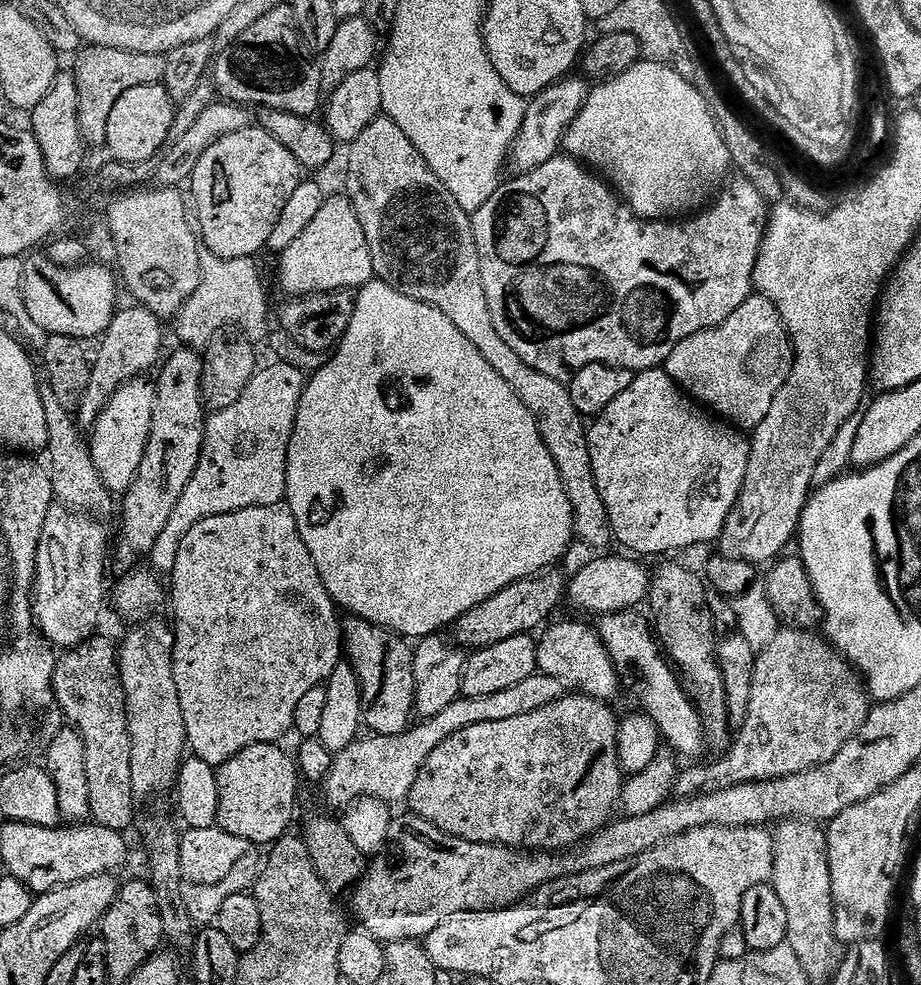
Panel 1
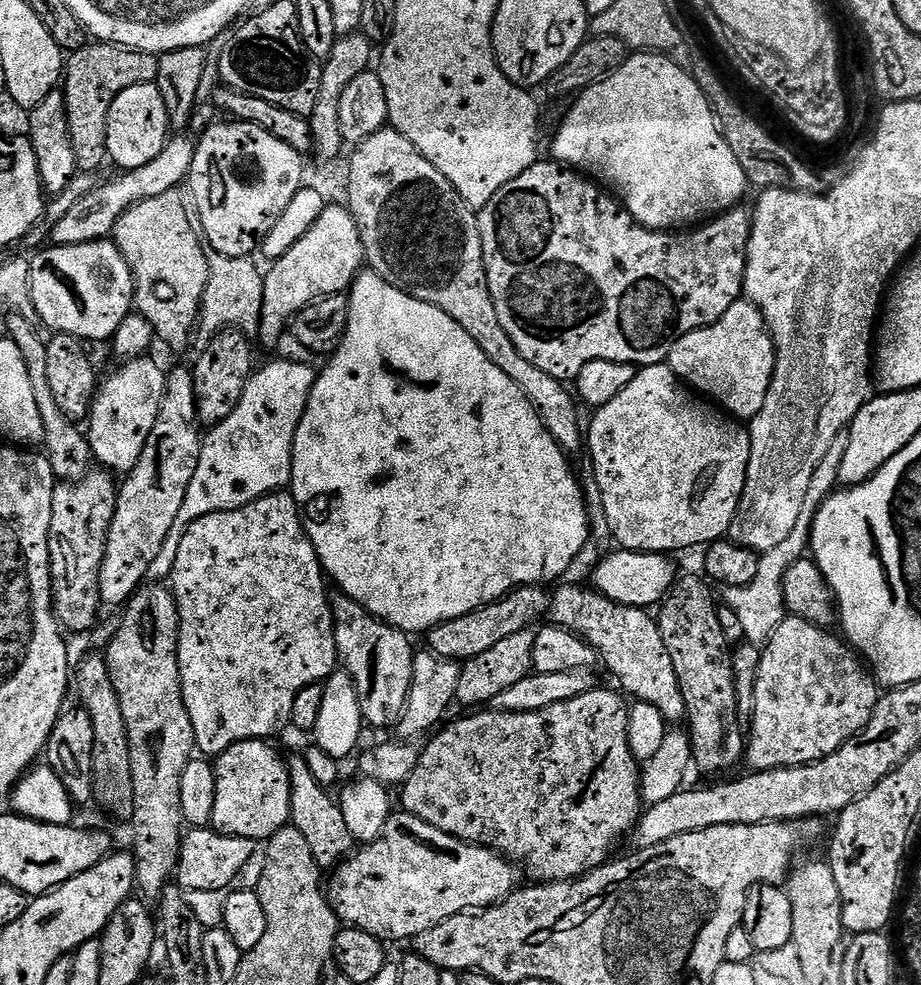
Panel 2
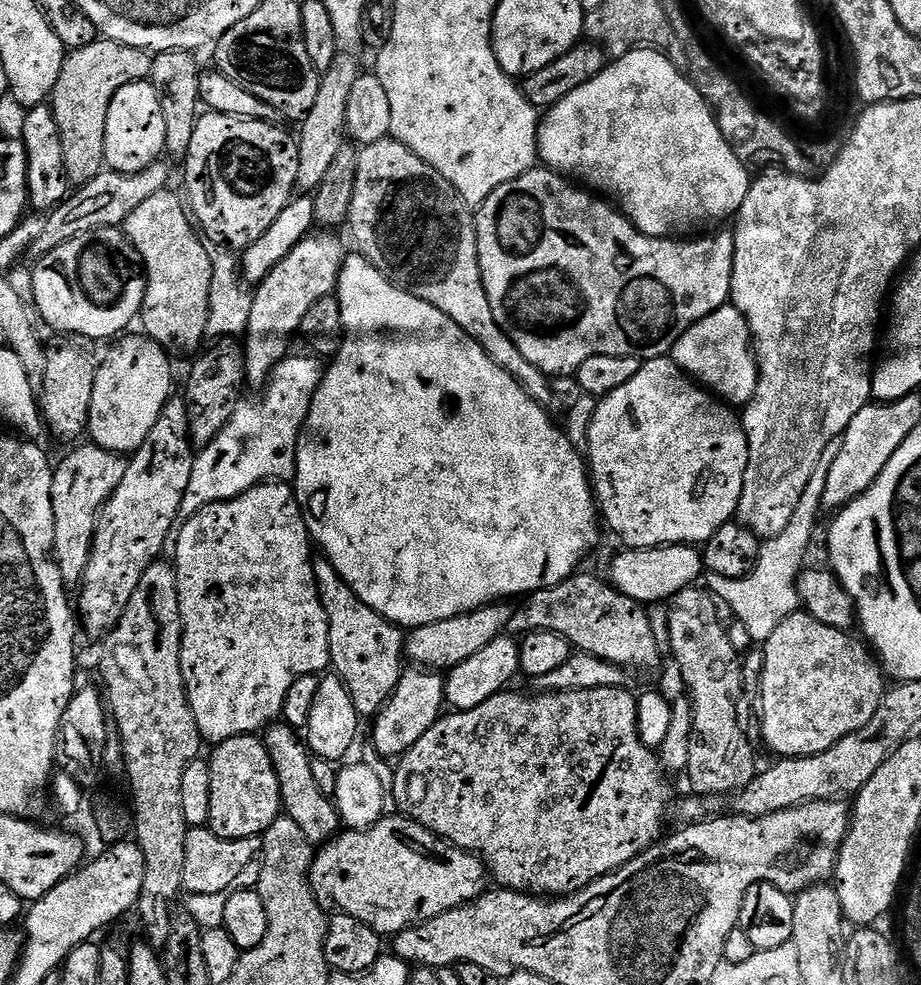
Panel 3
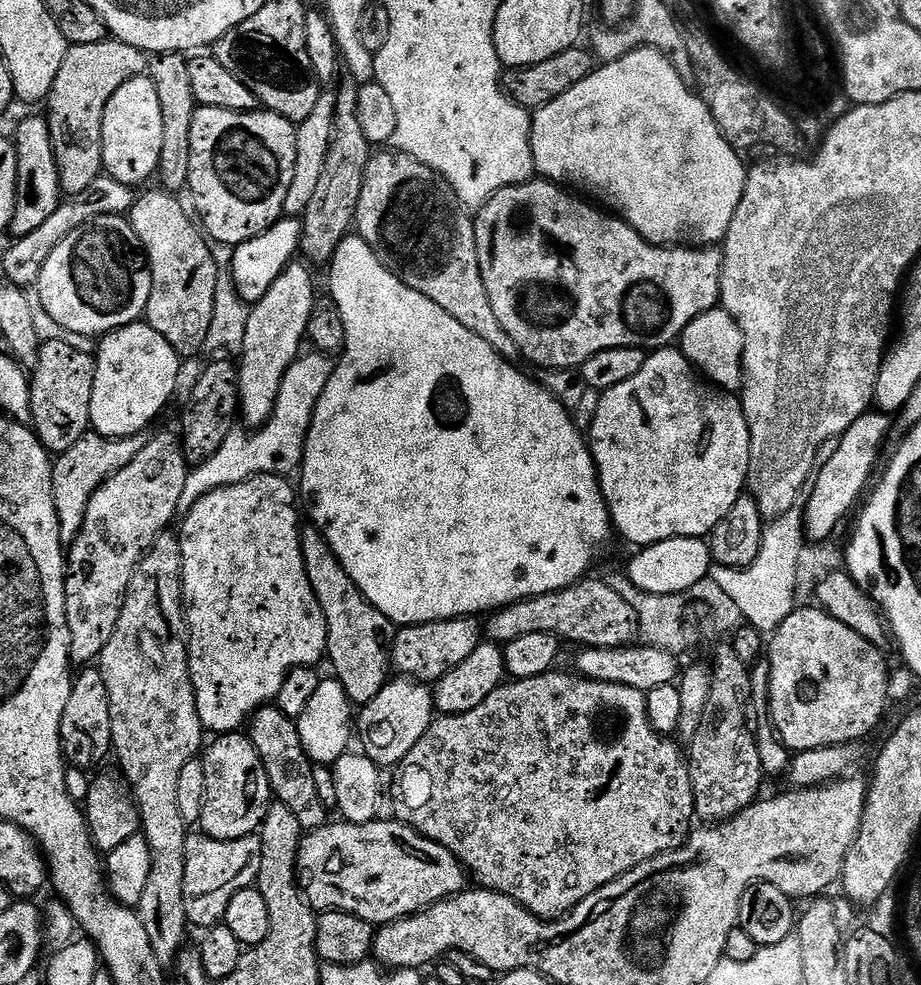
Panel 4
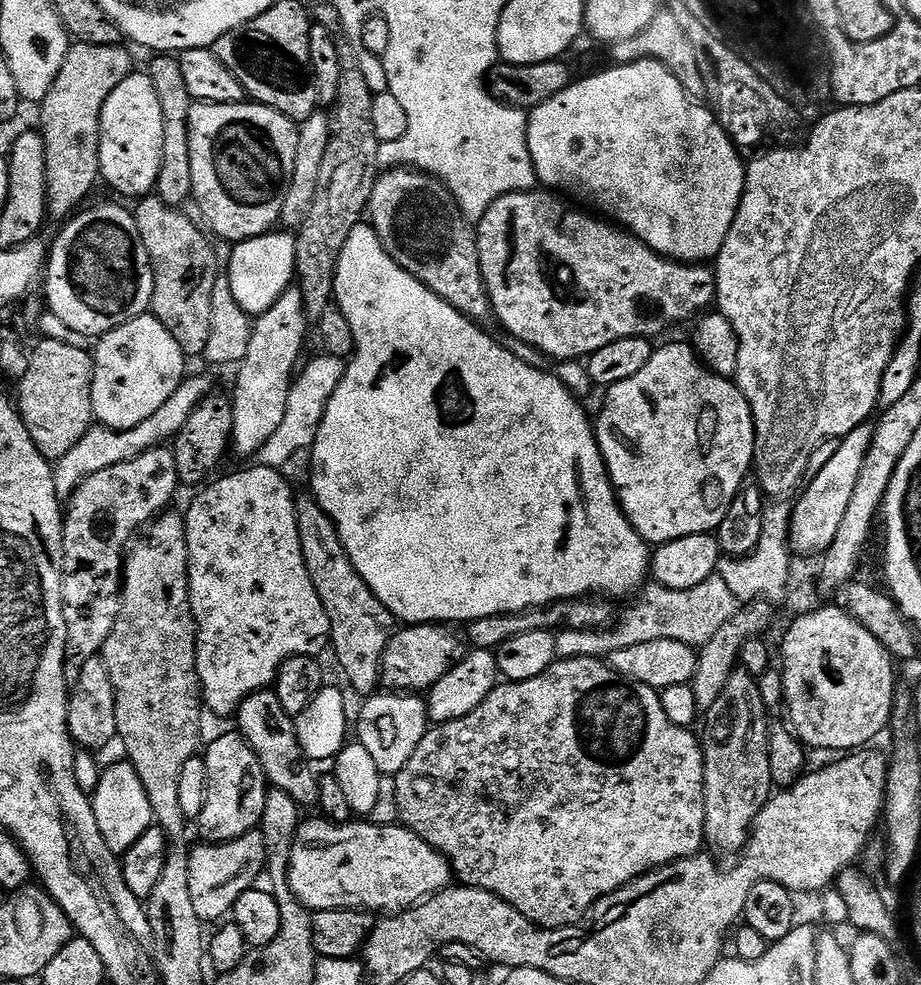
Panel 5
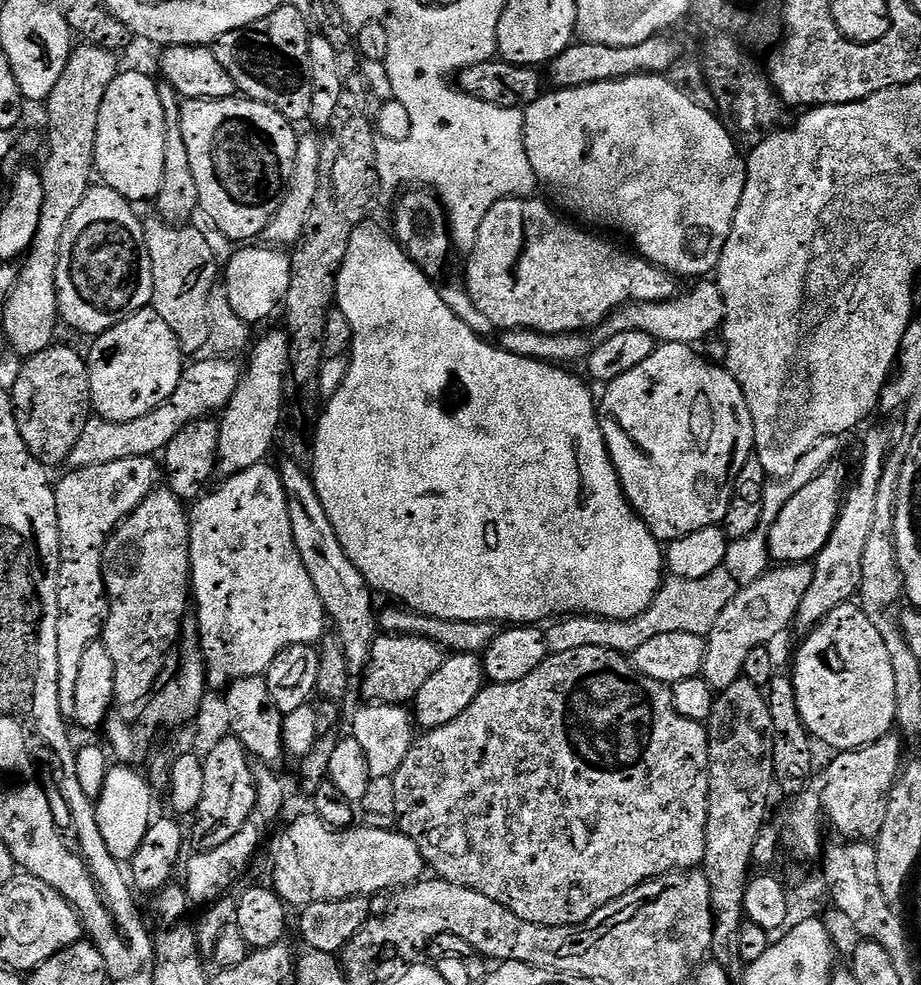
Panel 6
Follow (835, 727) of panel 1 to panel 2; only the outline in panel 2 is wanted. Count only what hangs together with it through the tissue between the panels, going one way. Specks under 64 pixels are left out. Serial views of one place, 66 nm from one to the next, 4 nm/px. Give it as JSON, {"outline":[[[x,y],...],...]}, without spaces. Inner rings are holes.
{"outline":[[[788,614],[767,644],[763,645],[754,690],[750,735],[746,740],[746,764],[749,764],[749,769],[765,772],[813,764],[837,752],[851,736],[856,736],[870,722],[881,698],[881,689],[861,657],[839,635],[836,637],[832,634],[827,628]]]}

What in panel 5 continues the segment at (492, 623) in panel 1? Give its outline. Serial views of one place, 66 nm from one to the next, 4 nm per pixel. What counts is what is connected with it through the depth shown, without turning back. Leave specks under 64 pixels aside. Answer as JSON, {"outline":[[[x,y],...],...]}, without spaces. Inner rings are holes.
{"outline":[[[413,624],[393,631],[390,642],[382,654],[380,679],[383,687],[405,694],[420,694],[432,688],[466,655],[466,640],[448,624]]]}

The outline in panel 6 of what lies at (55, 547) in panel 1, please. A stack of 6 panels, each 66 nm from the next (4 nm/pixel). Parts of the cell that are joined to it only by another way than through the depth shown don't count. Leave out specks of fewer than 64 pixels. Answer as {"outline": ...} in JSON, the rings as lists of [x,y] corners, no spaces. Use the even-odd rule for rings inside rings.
{"outline":[[[223,358],[189,363],[178,382],[178,390],[174,390],[174,394],[170,394],[170,398],[162,402],[162,406],[150,410],[150,414],[142,414],[142,418],[137,420],[114,422],[93,415],[86,422],[86,430],[82,430],[74,450],[70,452],[67,467],[74,469],[102,466],[106,462],[118,462],[122,458],[155,457],[163,453],[168,444],[174,442],[174,436],[190,422],[203,420],[227,408],[242,377],[242,368],[235,362],[235,359]]]}

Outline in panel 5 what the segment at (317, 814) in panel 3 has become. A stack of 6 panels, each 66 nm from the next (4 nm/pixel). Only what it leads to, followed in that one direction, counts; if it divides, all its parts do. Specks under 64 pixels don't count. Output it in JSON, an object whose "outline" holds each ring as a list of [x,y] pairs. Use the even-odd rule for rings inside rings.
{"outline":[[[274,690],[251,692],[234,713],[235,727],[240,737],[254,750],[258,762],[264,771],[264,779],[269,785],[294,798],[301,806],[319,805],[320,781],[317,773],[312,773],[313,765],[306,759],[302,746],[298,742],[296,721],[286,710],[282,710],[282,702],[278,702],[278,694]]]}

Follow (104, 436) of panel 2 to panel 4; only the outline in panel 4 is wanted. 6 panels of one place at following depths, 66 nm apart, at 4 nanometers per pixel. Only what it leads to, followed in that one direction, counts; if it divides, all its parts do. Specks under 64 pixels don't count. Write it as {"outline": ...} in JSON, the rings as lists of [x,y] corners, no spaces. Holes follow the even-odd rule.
{"outline":[[[146,322],[115,328],[99,344],[100,349],[94,352],[96,373],[94,394],[90,398],[91,431],[108,440],[141,435],[143,428],[154,423],[160,411],[171,402],[180,380],[182,358],[174,346]]]}

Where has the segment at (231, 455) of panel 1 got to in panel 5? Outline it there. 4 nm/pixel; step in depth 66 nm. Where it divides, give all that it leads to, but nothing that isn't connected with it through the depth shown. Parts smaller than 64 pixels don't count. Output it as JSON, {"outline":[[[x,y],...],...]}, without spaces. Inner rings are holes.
{"outline":[[[325,352],[319,355],[308,364],[306,362],[293,379],[282,423],[258,454],[259,463],[263,467],[283,469],[286,467],[284,465],[298,452],[309,451],[316,441],[318,426],[325,414],[325,406],[328,404],[329,398],[333,396],[334,390],[337,389],[347,368],[347,361],[343,357],[332,356]]]}

